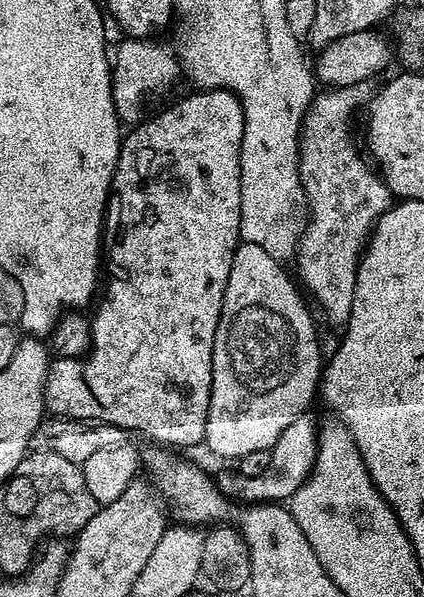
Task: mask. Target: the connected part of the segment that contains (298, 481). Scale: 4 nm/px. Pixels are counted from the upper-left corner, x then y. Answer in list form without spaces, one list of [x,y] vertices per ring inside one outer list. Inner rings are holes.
[[[310,414],[300,415],[281,437],[277,437],[275,446],[271,448],[271,460],[269,469],[265,469],[263,475],[247,479],[244,475],[232,473],[232,475],[218,476],[219,492],[226,499],[242,501],[244,504],[273,503],[276,501],[290,500],[291,495],[299,486],[307,480],[311,474],[311,468],[315,465],[315,448],[317,446],[317,423],[310,419]]]

